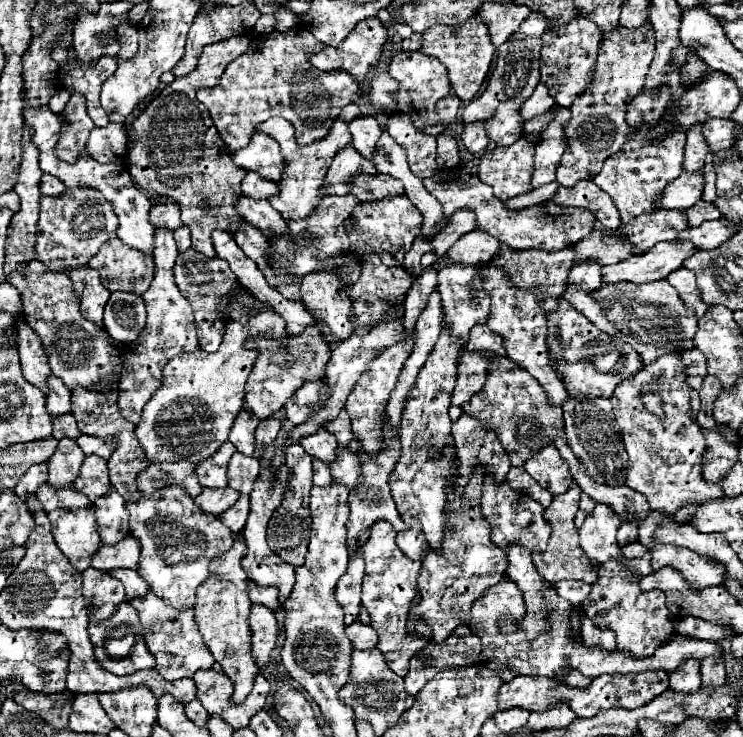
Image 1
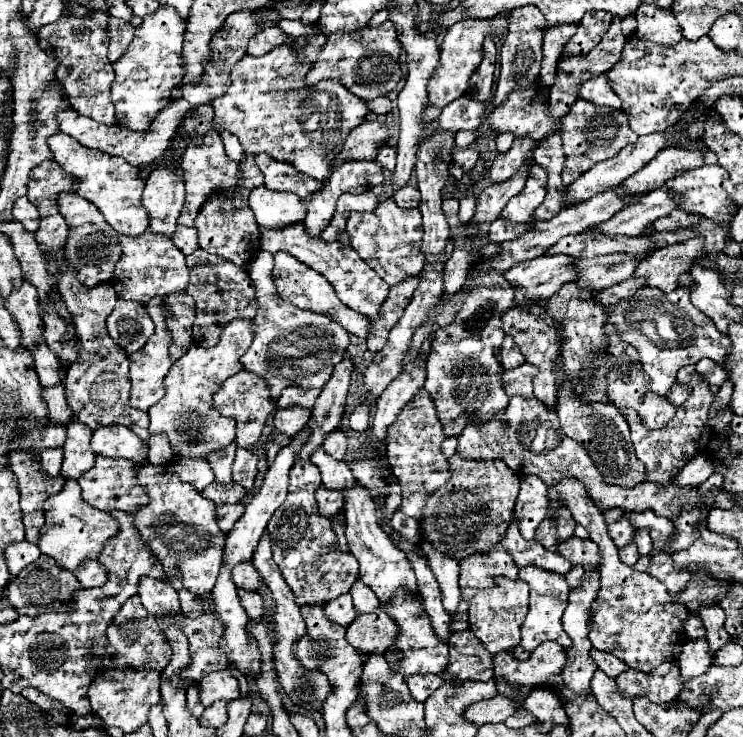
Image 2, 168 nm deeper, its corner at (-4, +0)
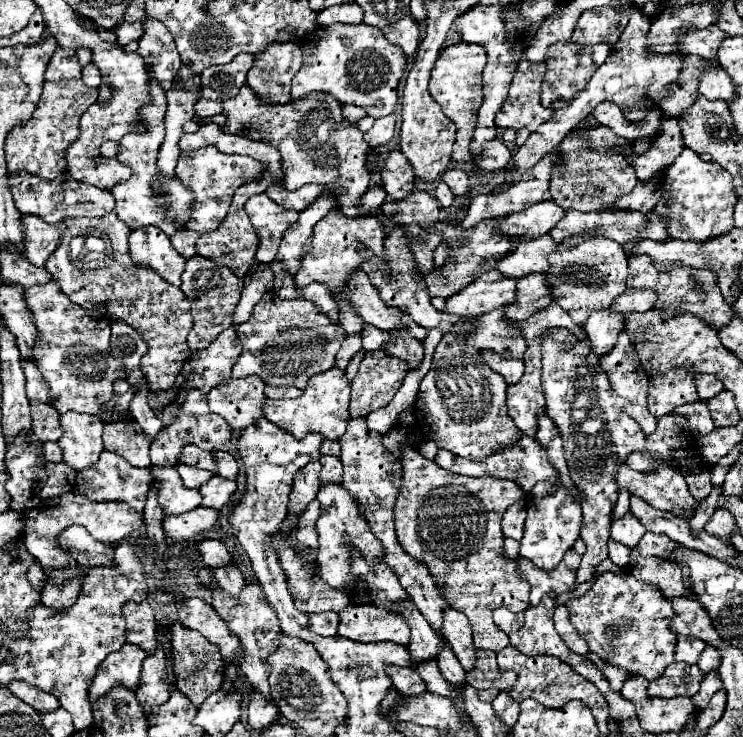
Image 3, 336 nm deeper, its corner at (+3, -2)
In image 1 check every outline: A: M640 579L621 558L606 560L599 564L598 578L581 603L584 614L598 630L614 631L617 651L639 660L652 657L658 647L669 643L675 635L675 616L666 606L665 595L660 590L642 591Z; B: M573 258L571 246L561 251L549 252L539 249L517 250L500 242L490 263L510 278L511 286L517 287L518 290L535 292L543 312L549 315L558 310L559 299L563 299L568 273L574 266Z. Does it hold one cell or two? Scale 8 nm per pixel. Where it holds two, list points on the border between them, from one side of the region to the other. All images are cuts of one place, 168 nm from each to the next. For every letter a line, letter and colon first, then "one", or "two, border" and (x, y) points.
A: one
B: one

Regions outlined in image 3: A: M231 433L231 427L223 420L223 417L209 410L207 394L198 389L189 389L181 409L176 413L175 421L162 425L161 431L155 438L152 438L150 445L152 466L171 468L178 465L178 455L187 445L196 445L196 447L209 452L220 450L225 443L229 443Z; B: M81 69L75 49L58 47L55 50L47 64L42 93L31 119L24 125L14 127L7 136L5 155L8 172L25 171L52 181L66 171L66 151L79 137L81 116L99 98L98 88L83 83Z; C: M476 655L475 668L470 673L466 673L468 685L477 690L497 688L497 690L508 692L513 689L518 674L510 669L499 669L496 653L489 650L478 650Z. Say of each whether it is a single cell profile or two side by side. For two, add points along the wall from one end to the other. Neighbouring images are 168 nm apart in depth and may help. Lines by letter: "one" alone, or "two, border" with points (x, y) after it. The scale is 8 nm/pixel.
A: one
B: one
C: one

